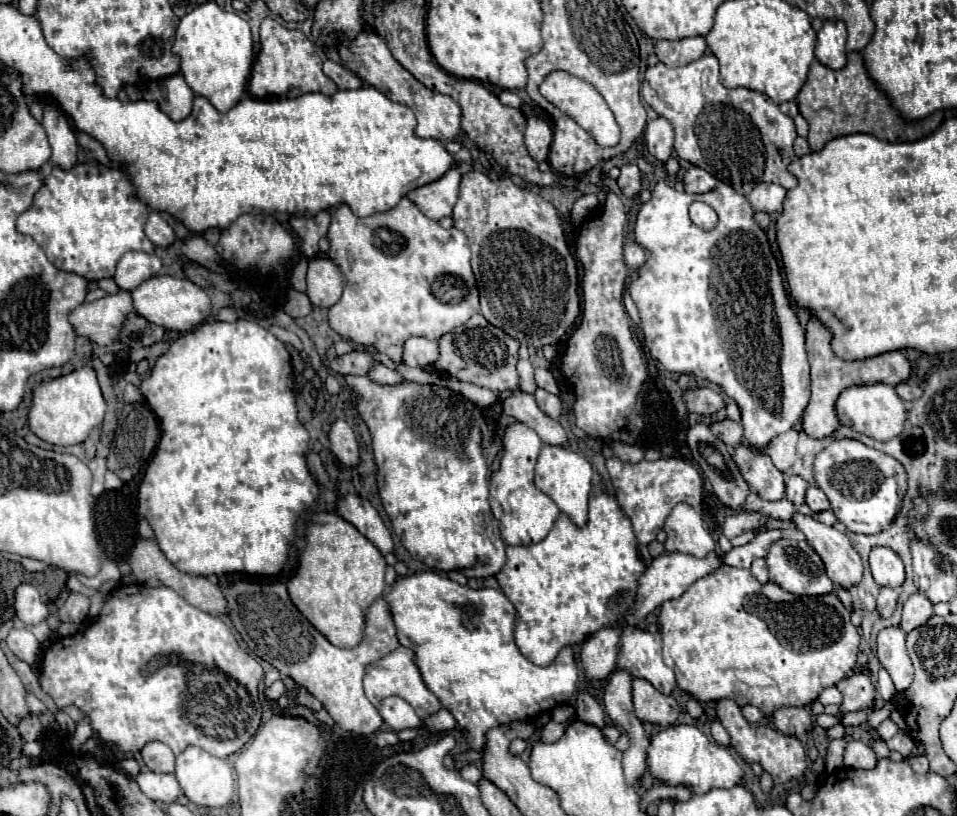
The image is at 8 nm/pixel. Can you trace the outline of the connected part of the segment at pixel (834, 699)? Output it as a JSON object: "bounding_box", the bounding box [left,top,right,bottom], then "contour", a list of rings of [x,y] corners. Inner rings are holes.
{"bounding_box":[819,687,843,705],"contour":[[[829,687],[829,689],[825,689],[823,693],[821,693],[821,697],[819,697],[819,701],[823,703],[823,705],[841,705],[841,701],[843,701],[843,695],[837,691],[837,687]]]}

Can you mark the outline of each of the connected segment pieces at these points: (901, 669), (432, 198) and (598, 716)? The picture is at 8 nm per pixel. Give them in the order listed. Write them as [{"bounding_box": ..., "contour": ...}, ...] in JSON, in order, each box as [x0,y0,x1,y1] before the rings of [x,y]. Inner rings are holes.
[{"bounding_box":[877,627,915,693],"contour":[[[901,627],[881,629],[877,635],[877,659],[891,675],[895,689],[903,693],[913,683],[915,667],[905,649],[907,633]]]},{"bounding_box":[407,163,469,221],"contour":[[[461,163],[453,171],[445,173],[439,181],[433,181],[425,187],[409,191],[407,199],[411,203],[415,203],[425,217],[429,217],[433,221],[439,221],[441,217],[449,217],[455,207],[455,201],[457,201],[461,175],[467,171],[469,171],[469,165]]]},{"bounding_box":[576,691,605,729],"contour":[[[582,691],[576,699],[577,718],[602,729],[605,726],[604,709],[588,692]]]}]

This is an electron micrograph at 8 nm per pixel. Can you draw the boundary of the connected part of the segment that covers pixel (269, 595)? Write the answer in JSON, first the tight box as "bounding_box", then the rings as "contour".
{"bounding_box":[225,581,399,735],"contour":[[[237,581],[227,589],[225,599],[229,605],[229,619],[233,621],[233,627],[249,645],[249,649],[257,657],[271,663],[281,675],[291,677],[295,683],[315,695],[341,729],[359,735],[371,735],[383,727],[383,719],[365,697],[361,683],[365,667],[369,663],[385,657],[389,651],[399,647],[395,625],[383,597],[379,597],[367,609],[363,641],[351,649],[339,649],[335,645],[329,645],[329,641],[297,611],[287,595],[285,583],[281,581]]]}

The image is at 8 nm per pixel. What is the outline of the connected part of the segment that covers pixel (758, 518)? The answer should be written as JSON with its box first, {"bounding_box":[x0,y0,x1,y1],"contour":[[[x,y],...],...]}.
{"bounding_box":[723,511,765,539],"contour":[[[753,511],[733,513],[733,515],[729,515],[729,517],[725,519],[725,523],[723,523],[723,535],[725,535],[727,539],[733,539],[733,537],[741,535],[741,533],[747,531],[747,529],[757,531],[757,529],[761,527],[763,519],[765,519],[763,513],[753,513]]]}

